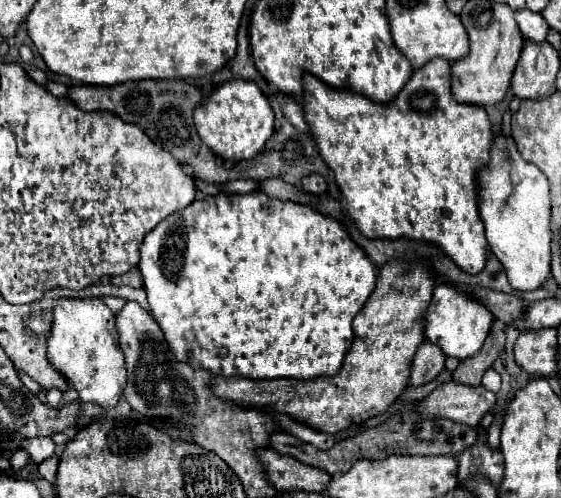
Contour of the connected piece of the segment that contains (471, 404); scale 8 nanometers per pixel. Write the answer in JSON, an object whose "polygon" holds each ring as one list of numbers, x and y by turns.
{"polygon":[[449,381,419,403,419,413,425,417,447,417,477,427,495,403,495,393,487,391,483,385,469,387]]}

